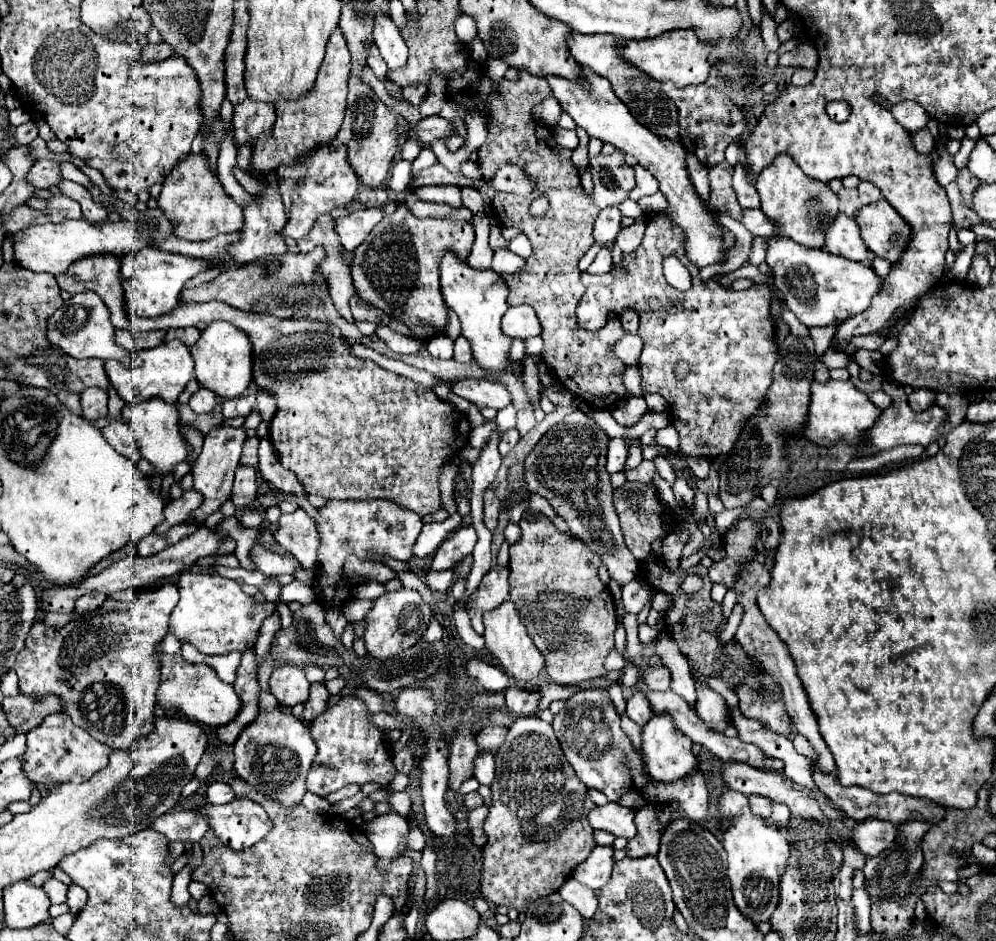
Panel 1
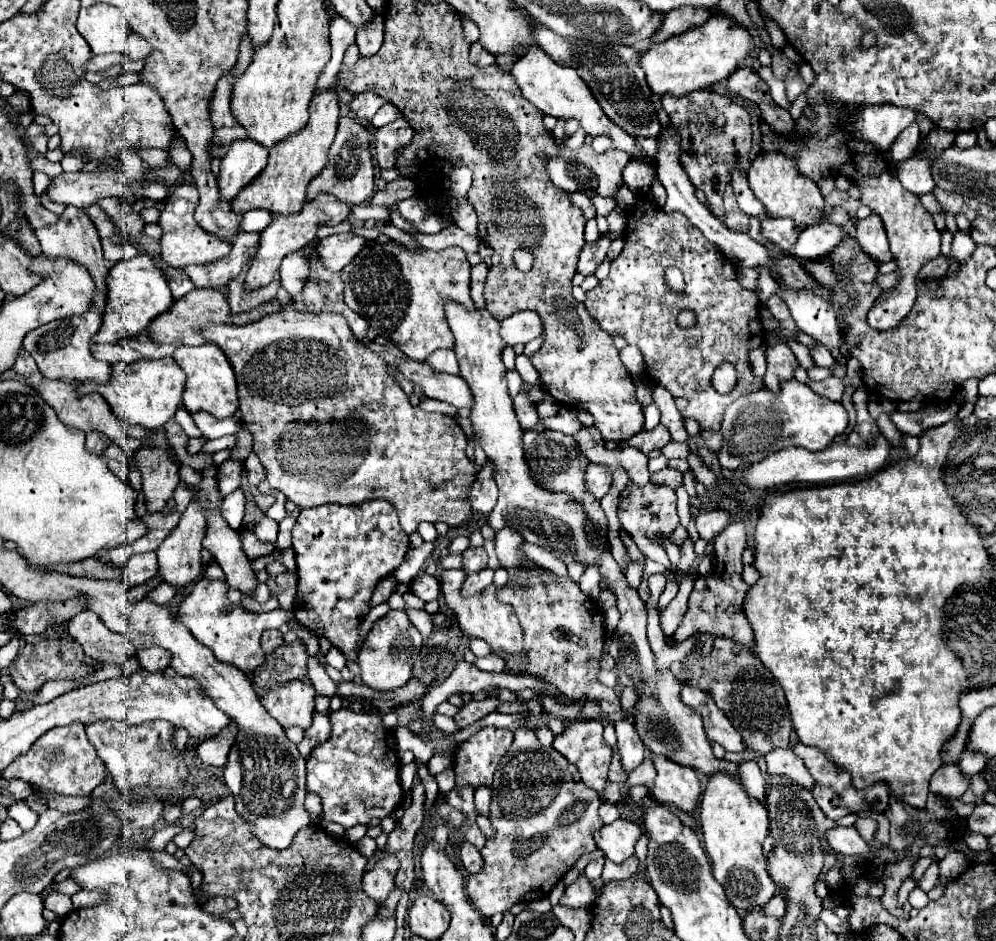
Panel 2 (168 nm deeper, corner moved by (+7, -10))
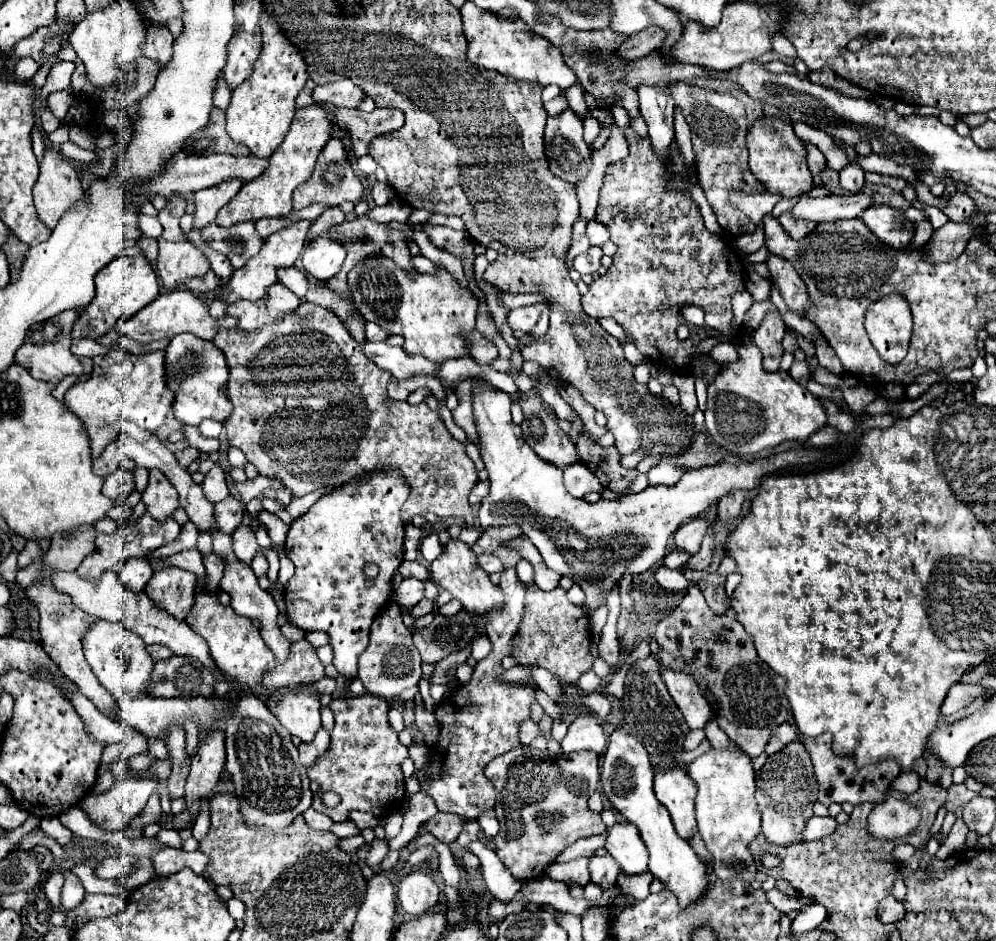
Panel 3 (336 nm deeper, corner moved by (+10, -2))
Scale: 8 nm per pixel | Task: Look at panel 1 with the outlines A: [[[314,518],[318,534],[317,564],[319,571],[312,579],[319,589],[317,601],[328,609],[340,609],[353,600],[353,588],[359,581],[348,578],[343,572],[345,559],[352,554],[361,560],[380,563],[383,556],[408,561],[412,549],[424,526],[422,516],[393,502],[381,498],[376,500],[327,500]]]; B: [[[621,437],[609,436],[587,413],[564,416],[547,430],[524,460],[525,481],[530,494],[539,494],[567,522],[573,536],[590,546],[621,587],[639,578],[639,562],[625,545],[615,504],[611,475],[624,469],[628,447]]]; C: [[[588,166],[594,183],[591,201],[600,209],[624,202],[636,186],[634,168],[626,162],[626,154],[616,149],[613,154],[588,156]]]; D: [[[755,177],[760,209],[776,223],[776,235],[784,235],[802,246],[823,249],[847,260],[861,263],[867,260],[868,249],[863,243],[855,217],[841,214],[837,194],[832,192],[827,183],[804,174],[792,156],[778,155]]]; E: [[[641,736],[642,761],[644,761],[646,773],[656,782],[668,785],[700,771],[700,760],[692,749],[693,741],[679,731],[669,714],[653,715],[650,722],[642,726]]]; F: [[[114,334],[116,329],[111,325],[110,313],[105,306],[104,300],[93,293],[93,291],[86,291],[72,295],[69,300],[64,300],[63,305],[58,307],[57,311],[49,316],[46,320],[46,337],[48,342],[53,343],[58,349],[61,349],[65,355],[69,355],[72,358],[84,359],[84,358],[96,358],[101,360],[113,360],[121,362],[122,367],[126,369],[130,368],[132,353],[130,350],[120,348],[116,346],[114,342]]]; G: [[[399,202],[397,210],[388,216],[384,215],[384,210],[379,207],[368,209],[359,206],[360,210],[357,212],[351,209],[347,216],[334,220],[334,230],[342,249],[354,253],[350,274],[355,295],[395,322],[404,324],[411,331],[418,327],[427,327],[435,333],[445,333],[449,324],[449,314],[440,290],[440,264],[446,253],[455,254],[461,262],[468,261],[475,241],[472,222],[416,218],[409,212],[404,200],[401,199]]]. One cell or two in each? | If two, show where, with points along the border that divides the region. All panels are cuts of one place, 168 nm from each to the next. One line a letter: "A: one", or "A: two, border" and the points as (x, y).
A: one
B: two, border (609, 439), (605, 450), (604, 469), (610, 475)
C: one
D: two, border (839, 213), (827, 224), (823, 231), (822, 248)
E: one
F: one
G: two, border (384, 215), (381, 221), (353, 252)

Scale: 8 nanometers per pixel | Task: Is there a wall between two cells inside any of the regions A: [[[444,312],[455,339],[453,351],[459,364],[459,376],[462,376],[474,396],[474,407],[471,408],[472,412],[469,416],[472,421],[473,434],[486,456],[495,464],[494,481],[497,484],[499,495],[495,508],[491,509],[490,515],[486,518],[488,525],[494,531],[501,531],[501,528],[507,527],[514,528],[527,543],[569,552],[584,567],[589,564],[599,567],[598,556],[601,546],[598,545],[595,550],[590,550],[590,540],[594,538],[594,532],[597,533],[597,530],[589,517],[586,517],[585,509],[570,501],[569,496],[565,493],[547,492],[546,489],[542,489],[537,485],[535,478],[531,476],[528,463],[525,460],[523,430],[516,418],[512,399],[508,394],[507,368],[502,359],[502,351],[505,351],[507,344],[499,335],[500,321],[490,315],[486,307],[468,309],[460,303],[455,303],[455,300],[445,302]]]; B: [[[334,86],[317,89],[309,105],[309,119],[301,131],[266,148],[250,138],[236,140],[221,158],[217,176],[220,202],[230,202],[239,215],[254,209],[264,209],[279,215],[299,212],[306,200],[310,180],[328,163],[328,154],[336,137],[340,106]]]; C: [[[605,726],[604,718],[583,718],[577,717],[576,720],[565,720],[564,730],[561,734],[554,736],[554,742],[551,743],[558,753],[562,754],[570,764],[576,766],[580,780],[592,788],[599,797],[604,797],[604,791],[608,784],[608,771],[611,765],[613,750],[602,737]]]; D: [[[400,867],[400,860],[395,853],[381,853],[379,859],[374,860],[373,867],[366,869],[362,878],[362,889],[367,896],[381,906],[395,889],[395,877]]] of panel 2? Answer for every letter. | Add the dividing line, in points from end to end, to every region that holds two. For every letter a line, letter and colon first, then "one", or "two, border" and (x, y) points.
A: one
B: two, border (269, 148), (267, 162), (261, 172), (229, 201)
C: one
D: one

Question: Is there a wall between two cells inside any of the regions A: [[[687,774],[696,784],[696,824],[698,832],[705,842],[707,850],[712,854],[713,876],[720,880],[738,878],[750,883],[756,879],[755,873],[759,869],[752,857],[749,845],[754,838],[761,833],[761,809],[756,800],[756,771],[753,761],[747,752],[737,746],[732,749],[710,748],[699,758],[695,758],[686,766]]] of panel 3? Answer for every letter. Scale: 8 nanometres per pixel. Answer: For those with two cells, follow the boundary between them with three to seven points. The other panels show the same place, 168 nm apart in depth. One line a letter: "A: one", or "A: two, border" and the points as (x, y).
A: one

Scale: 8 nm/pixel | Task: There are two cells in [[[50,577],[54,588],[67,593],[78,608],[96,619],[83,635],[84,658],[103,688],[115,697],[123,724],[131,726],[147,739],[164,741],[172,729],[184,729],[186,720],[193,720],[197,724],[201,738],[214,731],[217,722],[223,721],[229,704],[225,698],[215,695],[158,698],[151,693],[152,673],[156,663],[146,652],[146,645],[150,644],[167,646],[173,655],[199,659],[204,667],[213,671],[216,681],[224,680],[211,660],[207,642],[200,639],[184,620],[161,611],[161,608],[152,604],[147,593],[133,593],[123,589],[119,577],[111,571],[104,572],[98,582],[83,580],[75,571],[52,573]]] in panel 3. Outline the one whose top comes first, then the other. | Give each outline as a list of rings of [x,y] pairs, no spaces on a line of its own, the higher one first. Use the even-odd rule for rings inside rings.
[[[75,571],[52,573],[50,577],[54,588],[57,588],[59,592],[67,593],[78,608],[94,616],[95,619],[121,624],[125,630],[130,630],[142,638],[146,645],[160,644],[167,646],[173,655],[186,655],[192,659],[199,659],[204,667],[213,671],[216,681],[224,680],[223,675],[220,675],[213,664],[213,660],[211,660],[207,642],[200,639],[198,634],[193,632],[184,620],[171,616],[171,614],[161,611],[161,608],[157,608],[157,605],[152,604],[147,593],[133,593],[123,589],[119,577],[114,572],[104,572],[98,582],[83,580]]]
[[[96,619],[83,635],[84,658],[95,673],[103,688],[116,699],[121,722],[131,726],[147,739],[164,741],[172,729],[184,729],[186,720],[197,724],[200,737],[206,737],[215,730],[215,724],[223,721],[227,700],[218,696],[197,696],[191,698],[162,698],[151,693],[153,667],[156,664],[146,652],[146,644],[130,630],[116,622]]]

